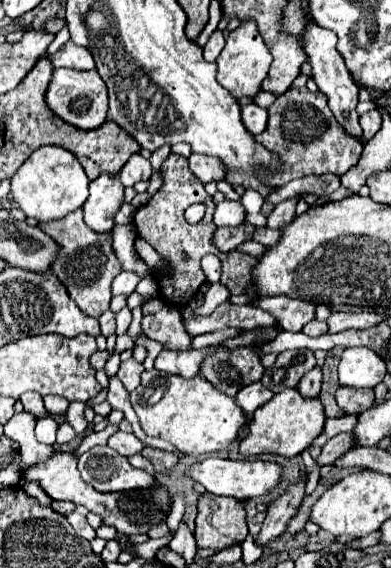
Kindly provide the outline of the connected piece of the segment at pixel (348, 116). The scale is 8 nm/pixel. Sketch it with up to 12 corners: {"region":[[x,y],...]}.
{"region":[[309,23],[311,77],[345,133],[365,143],[359,87],[339,57],[337,35]]}

